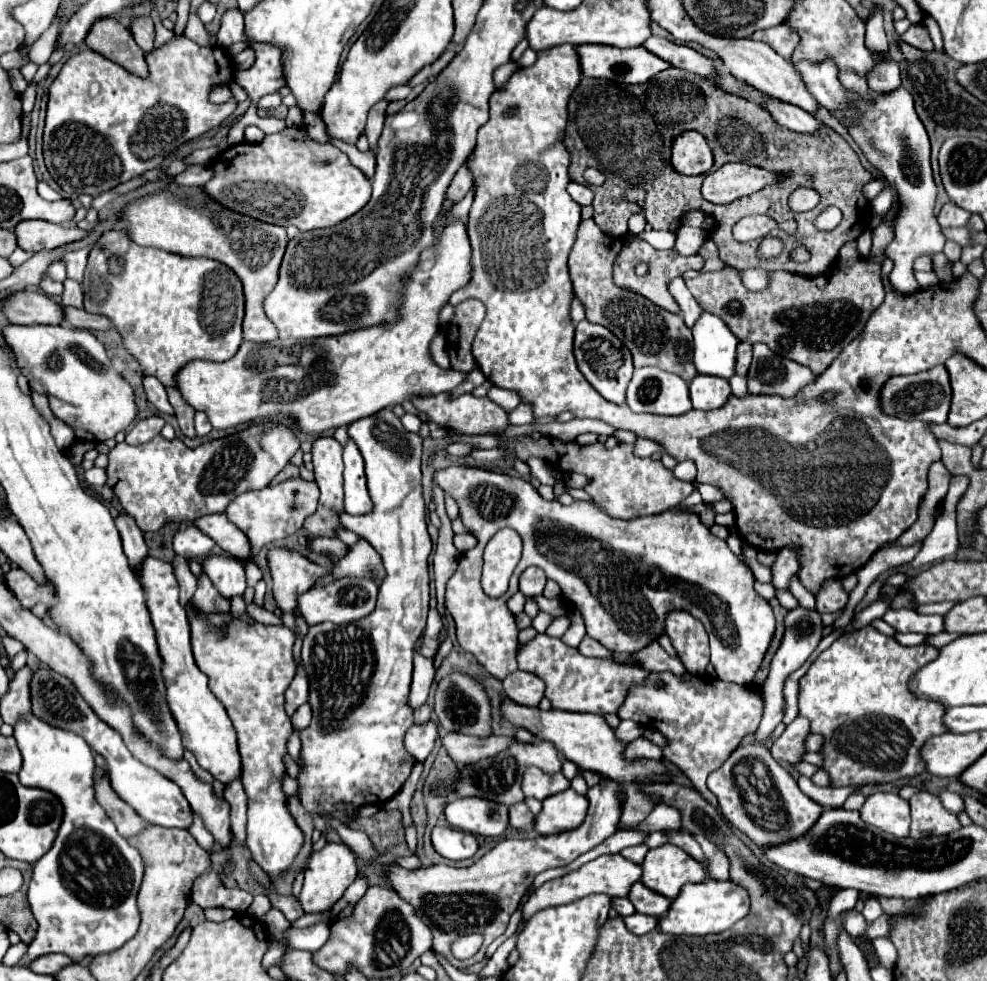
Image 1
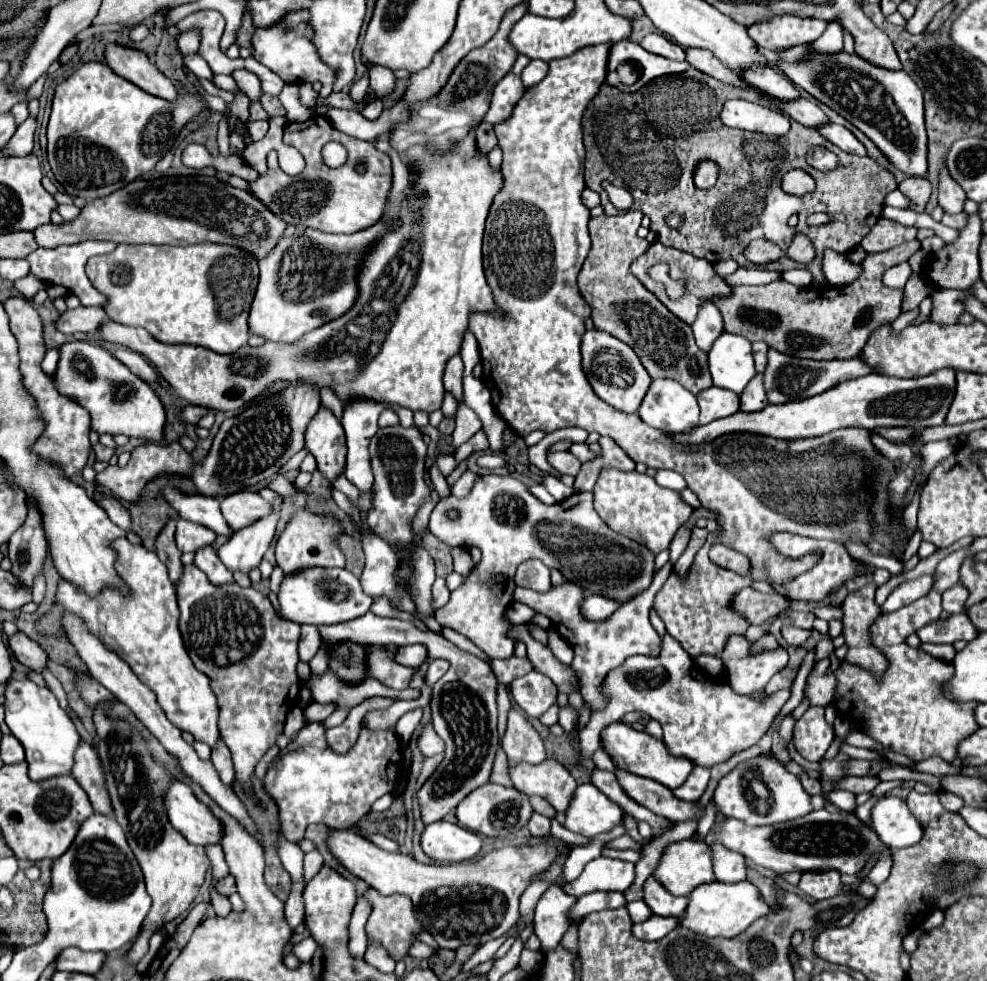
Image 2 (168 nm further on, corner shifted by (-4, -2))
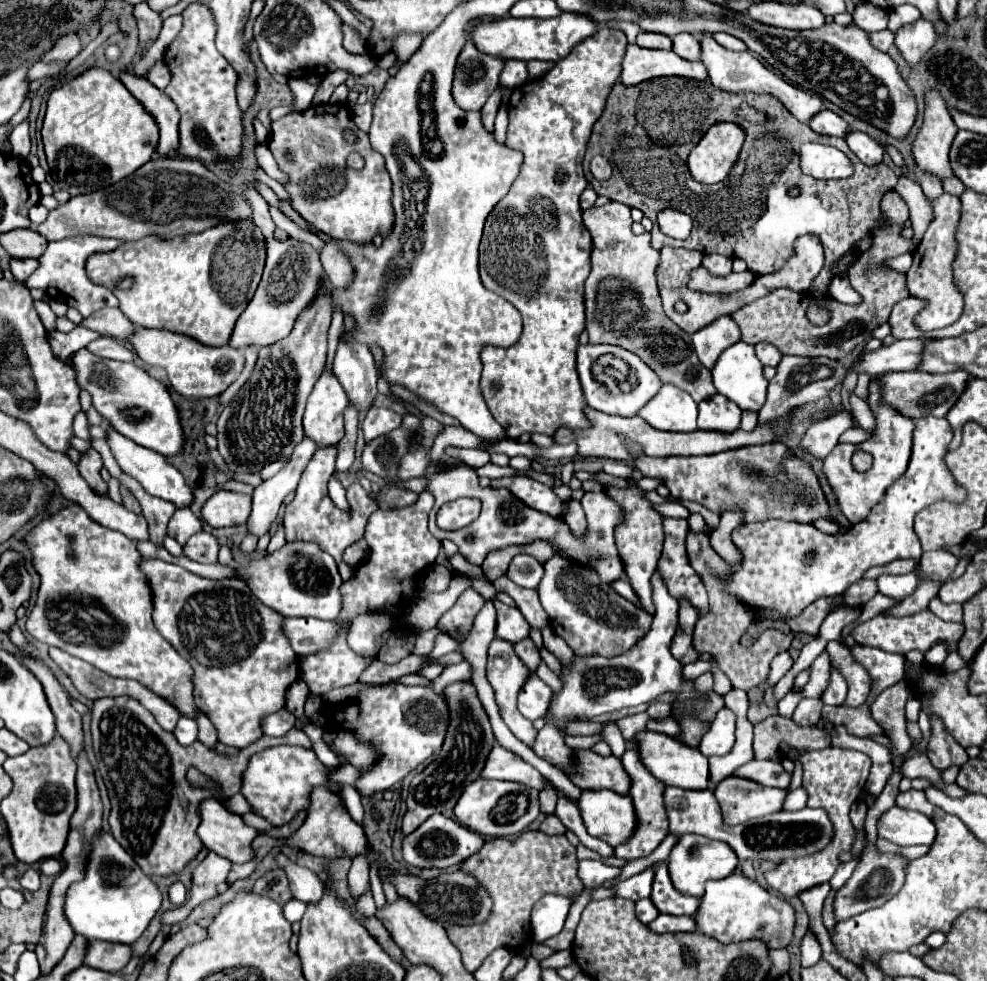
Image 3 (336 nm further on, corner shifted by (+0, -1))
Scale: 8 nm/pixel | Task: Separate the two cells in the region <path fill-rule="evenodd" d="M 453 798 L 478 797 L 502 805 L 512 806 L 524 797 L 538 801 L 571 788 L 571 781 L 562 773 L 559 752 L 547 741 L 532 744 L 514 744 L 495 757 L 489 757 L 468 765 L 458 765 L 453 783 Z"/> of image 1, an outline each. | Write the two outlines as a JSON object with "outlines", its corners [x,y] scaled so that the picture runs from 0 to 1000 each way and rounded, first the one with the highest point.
{"outlines":[[[[554,755],[539,758],[521,758],[515,765],[502,772],[495,772],[474,780],[464,780],[462,794],[459,798],[459,813],[484,812],[509,821],[519,822],[531,813],[528,796],[531,787],[537,782],[545,782],[551,788],[569,787],[569,774],[566,767]]],[[[545,782],[535,783],[528,796],[530,811],[541,812],[545,817],[561,811],[575,803],[579,803],[579,796],[571,792],[569,787],[555,789]]]]}

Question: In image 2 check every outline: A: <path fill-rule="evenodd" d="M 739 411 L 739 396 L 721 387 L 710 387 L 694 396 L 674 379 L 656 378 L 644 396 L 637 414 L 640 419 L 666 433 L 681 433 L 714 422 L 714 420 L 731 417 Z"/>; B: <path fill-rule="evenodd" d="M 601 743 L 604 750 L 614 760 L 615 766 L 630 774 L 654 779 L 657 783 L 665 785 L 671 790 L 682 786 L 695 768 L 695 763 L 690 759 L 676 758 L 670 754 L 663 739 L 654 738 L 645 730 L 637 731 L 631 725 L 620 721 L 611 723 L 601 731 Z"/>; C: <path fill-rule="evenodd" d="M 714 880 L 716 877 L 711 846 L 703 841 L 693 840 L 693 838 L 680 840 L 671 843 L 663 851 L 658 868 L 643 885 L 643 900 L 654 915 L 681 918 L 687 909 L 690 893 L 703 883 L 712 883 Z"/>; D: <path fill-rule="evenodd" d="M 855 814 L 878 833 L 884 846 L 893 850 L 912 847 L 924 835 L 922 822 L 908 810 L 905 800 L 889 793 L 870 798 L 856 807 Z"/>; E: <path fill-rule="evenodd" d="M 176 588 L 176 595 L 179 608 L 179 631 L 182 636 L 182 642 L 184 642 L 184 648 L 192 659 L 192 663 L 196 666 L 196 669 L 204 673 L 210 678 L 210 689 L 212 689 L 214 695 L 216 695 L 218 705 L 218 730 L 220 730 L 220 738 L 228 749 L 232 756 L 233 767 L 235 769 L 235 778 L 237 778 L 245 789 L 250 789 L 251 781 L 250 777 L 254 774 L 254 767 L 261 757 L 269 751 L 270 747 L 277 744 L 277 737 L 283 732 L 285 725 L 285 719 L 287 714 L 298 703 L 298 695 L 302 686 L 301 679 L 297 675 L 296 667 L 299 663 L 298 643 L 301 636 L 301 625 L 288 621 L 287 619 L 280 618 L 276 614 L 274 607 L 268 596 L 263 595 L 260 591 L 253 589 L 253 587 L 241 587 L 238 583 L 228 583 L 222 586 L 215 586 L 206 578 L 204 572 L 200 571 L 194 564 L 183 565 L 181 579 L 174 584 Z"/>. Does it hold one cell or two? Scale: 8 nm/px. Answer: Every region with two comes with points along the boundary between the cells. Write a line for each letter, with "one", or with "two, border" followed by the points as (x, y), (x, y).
A: two, border (697, 396), (698, 410), (699, 424)
B: one
C: two, border (652, 877), (655, 877), (672, 894), (688, 897)
D: two, border (882, 797), (870, 811), (870, 823), (873, 827)
E: one

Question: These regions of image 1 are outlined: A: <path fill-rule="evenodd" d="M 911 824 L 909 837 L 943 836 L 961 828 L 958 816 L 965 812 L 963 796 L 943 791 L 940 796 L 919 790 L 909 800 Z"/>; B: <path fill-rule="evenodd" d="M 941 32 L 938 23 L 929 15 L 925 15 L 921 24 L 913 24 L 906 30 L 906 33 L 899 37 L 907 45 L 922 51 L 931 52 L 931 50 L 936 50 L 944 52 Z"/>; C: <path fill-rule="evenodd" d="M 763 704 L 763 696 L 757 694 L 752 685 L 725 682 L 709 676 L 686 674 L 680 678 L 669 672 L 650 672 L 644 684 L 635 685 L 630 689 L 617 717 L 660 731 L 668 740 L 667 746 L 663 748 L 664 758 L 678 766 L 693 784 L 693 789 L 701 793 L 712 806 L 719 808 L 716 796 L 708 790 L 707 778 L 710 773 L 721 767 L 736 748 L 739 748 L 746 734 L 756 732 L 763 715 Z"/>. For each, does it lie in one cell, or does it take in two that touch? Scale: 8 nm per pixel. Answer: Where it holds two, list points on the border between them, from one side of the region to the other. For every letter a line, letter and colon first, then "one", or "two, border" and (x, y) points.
A: two, border (939, 796), (941, 804), (956, 816)
B: two, border (921, 23), (928, 36), (935, 49)
C: one

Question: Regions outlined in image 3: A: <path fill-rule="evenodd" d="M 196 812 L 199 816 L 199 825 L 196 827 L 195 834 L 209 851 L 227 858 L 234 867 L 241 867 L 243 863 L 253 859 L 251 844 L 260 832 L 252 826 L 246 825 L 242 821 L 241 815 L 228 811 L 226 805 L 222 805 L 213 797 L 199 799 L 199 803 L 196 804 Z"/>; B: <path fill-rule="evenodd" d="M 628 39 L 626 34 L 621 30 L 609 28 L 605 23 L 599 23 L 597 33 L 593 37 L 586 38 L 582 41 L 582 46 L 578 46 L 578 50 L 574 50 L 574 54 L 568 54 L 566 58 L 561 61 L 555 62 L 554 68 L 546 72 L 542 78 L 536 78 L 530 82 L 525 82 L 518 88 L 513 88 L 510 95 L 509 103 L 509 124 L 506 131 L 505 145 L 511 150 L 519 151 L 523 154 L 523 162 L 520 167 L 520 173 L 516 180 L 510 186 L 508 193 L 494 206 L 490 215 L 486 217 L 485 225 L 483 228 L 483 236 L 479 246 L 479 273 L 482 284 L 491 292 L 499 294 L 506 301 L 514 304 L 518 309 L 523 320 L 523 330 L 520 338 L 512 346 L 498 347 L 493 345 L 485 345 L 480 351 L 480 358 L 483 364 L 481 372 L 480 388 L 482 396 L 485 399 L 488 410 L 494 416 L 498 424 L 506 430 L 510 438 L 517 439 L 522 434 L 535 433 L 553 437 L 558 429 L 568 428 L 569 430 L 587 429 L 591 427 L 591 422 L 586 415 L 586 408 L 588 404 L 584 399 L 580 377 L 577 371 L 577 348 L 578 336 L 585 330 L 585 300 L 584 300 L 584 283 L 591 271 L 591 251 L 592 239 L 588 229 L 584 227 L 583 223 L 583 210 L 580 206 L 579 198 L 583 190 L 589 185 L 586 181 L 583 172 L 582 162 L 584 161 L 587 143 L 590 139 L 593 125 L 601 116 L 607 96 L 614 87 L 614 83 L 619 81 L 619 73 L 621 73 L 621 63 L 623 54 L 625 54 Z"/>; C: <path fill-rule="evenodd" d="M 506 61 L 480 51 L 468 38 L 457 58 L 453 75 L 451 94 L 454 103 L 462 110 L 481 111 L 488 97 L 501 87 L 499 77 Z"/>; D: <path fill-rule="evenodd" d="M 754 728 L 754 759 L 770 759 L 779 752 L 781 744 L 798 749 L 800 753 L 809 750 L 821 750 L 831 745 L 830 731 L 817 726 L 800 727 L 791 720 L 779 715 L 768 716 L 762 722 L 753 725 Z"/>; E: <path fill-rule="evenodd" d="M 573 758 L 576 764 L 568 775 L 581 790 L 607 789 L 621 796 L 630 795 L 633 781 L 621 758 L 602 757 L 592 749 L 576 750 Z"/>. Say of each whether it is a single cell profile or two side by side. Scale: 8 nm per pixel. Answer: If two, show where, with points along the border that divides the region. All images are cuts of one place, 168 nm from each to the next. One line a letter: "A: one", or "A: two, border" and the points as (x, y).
A: one
B: one
C: one
D: one
E: one

